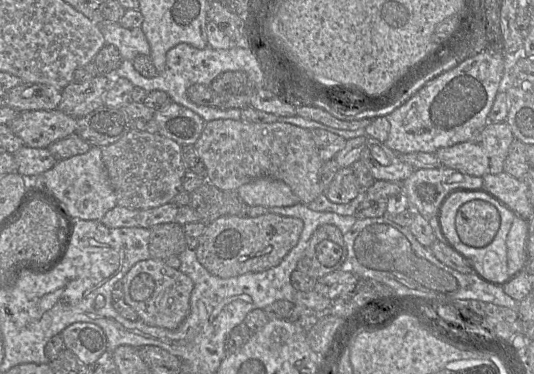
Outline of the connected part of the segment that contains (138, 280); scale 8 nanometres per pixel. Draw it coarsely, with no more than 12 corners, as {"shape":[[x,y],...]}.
{"shape":[[150,258],[123,278],[124,300],[150,326],[176,329],[192,279]]}

